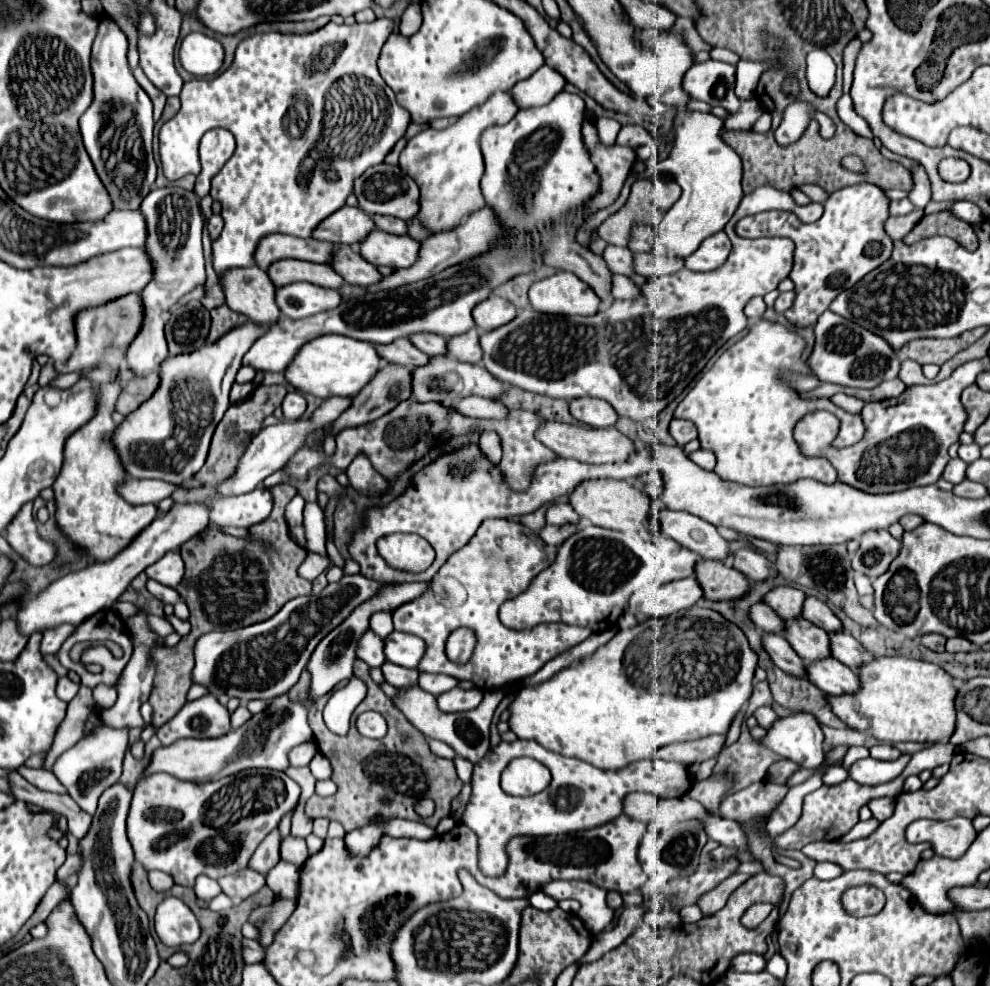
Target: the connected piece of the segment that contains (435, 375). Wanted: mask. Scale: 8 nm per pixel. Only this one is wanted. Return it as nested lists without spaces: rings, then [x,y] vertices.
[[[448,354],[432,356],[426,366],[414,366],[412,370],[412,398],[418,402],[438,402],[452,404],[466,396],[482,396],[482,398],[498,398],[508,386],[496,380],[486,368],[478,364],[462,364]]]

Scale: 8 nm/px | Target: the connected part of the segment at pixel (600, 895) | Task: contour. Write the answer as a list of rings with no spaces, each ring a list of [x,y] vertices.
[[[550,882],[548,886],[542,886],[542,890],[556,900],[578,900],[582,904],[578,916],[592,934],[602,932],[614,916],[606,904],[606,890],[600,890],[590,882]]]

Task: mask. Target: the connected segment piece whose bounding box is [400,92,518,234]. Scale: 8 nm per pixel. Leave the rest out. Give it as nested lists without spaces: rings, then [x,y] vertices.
[[[500,92],[494,98],[488,98],[482,106],[476,106],[460,116],[460,120],[446,130],[426,128],[408,140],[404,152],[400,154],[400,168],[420,186],[420,212],[416,214],[416,220],[420,220],[426,230],[432,234],[452,230],[464,222],[462,218],[486,206],[480,192],[480,178],[484,174],[480,134],[490,126],[506,124],[516,112],[518,108],[510,102],[510,94]]]

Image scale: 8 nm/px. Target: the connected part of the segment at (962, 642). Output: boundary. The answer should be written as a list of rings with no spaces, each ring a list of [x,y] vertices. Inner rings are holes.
[[[950,638],[946,642],[946,652],[956,654],[956,652],[968,652],[972,650],[972,642],[968,642],[966,638]]]

